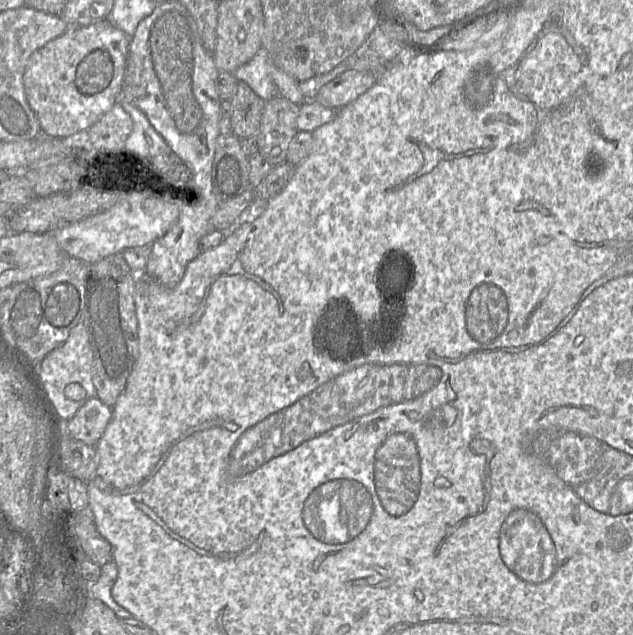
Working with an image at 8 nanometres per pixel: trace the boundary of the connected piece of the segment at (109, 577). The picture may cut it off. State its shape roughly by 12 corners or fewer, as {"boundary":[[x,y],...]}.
{"boundary":[[112,560],[101,566],[89,596],[102,601],[119,619],[133,617],[112,597],[118,567]]}

